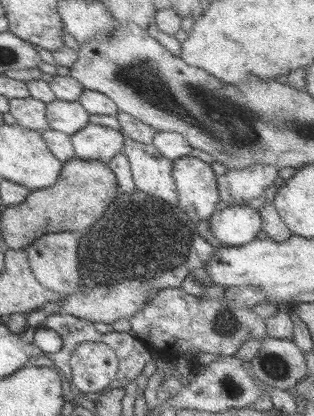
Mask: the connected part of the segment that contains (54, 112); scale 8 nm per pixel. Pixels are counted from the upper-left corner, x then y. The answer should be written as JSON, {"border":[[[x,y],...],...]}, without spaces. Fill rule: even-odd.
{"border":[[[55,99],[46,104],[46,118],[53,131],[71,136],[89,124],[90,113],[78,101]]]}

